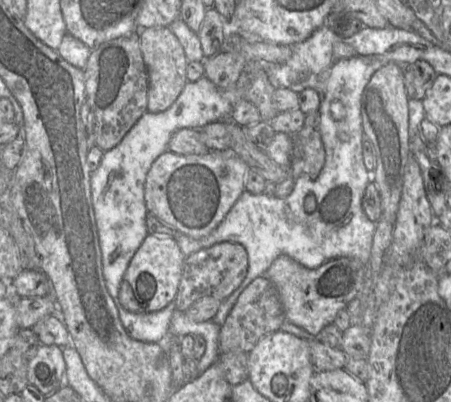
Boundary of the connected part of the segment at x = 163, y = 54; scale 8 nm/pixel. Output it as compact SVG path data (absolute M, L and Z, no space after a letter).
M167 26L140 30L140 50L149 80L147 111L151 113L163 112L174 103L188 81L188 61L184 49Z

